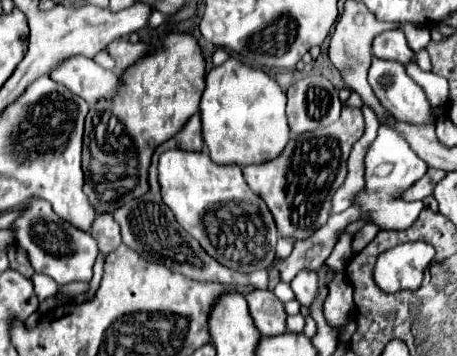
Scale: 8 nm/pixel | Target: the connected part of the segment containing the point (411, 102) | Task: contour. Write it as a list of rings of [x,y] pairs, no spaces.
[[[372,57],[372,65],[368,71],[368,81],[370,87],[374,89],[374,95],[378,97],[378,101],[382,103],[382,107],[388,113],[394,113],[394,117],[402,123],[410,123],[410,125],[434,125],[436,123],[436,115],[434,115],[434,107],[430,105],[424,89],[412,81],[412,77],[406,73],[406,67],[400,65],[398,61],[386,61],[386,59],[378,59]]]

